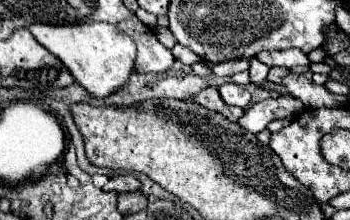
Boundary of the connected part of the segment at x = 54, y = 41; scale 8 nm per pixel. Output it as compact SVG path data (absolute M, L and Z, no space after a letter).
M82 22L64 26L30 24L28 30L44 48L48 48L54 56L58 56L66 64L76 82L80 82L90 94L98 98L106 98L114 90L124 86L134 70L134 56L136 56L134 42L114 24L106 22Z

